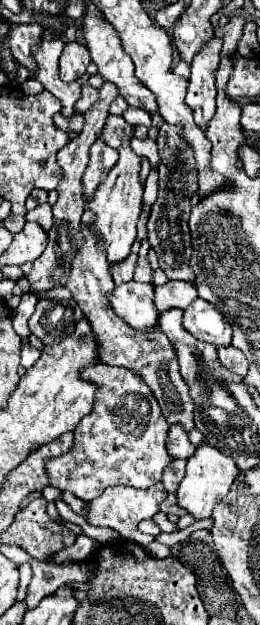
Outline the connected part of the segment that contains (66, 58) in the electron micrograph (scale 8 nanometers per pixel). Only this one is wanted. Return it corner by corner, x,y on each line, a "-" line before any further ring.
67,43
63,53
61,53
61,59
59,59
61,77
67,83
77,81
81,75
85,75
85,69
87,69
89,63
91,63
91,57
89,57
89,51
87,51
85,45
81,45
81,43

